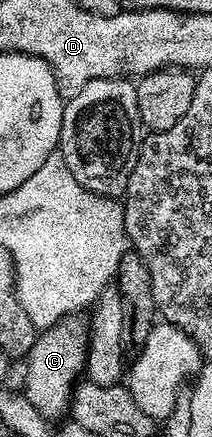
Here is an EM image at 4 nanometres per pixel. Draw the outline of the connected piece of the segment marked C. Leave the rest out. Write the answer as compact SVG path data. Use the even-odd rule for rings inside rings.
M77 315L67 316L55 326L38 334L33 349L25 359L27 369L23 394L29 403L48 419L62 418L68 412L78 380L77 375L81 375L86 368L89 331L86 322L79 318L81 317Z

